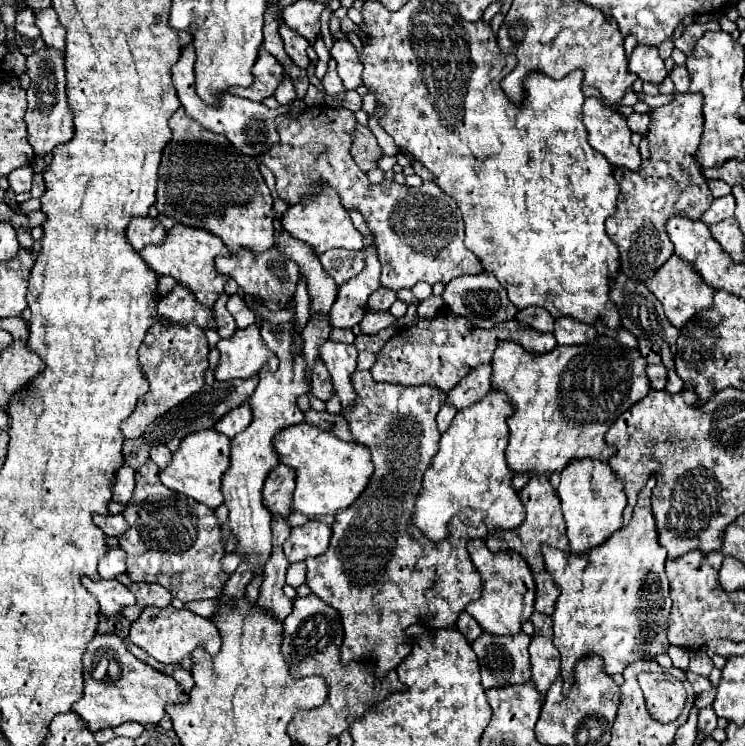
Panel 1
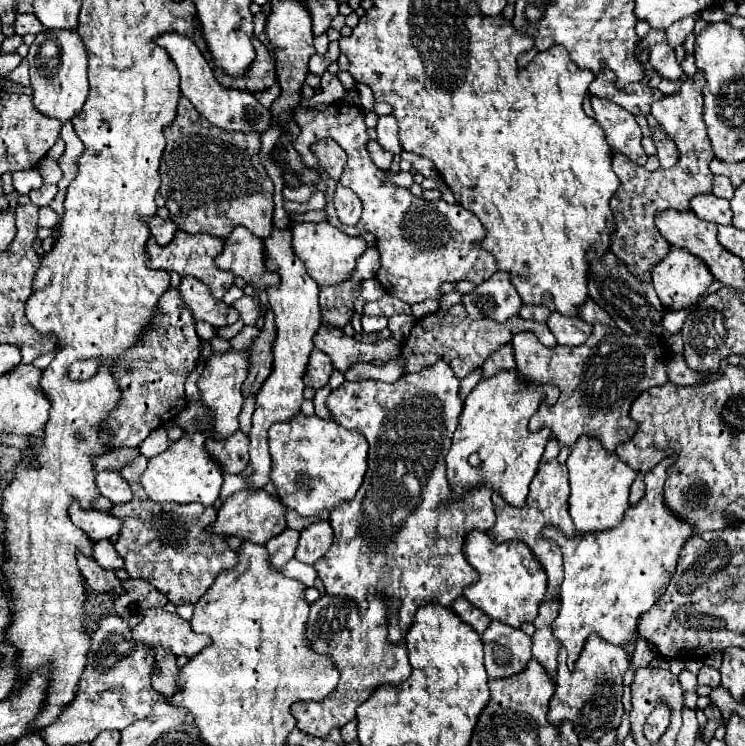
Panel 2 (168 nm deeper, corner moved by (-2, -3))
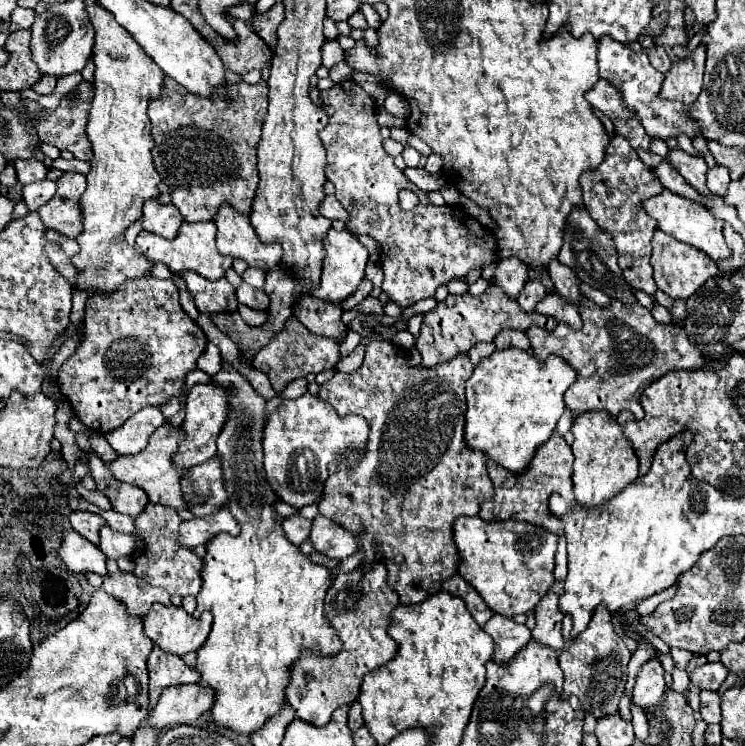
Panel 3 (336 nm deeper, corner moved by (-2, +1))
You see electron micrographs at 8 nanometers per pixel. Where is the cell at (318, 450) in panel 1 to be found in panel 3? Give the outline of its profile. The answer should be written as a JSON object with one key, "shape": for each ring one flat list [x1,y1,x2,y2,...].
{"shape":[[304,393,298,399,286,399,280,409,268,417,264,427,264,471,276,497,294,509,314,503,328,477,328,465,332,461,344,461,350,453,362,459,368,441,368,423,360,415,340,417,336,411]]}

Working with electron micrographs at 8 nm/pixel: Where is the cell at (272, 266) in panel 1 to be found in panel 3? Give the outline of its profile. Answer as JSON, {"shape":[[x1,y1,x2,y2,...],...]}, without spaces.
{"shape":[[222,205,214,219,218,233,216,233,216,247,222,255,230,255,236,259,244,259,250,267,268,269,278,264,282,258,282,249,278,243,264,245,260,243,250,219,240,215,230,205]]}

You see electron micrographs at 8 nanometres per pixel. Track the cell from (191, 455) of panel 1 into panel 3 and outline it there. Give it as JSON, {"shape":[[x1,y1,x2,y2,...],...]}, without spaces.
{"shape":[[166,423,150,437,148,447,142,453,134,455,134,457,116,459,114,463,110,463,110,471,118,481,124,481,124,483,144,489,150,503,172,507,176,511,188,509,190,503,186,501,186,497,182,493,182,473,174,465,174,455,178,455,178,447,182,445,182,439,184,439,184,431]]}

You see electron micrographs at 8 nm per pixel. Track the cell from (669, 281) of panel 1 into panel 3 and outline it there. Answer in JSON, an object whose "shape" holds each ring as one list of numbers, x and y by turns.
{"shape":[[660,229,654,233,654,239,652,239,652,261,650,263,654,269,654,281,656,281,658,289,664,291,666,295,670,295,672,299,688,299,710,277,720,273,718,265,706,253,680,243,680,241,672,239,670,235,664,235,664,231,660,231]]}

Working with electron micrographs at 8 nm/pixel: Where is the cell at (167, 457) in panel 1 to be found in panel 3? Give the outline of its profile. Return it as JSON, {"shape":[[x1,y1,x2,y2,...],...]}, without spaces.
{"shape":[[144,407,122,427,108,433,106,439,120,455,136,455,146,449,150,435,164,423,166,421,162,421,162,413,158,407]]}

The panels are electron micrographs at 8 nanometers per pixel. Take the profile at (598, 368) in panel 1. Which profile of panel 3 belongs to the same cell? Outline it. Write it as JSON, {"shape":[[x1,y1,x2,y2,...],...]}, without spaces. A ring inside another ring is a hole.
{"shape":[[584,299,580,305,580,315,584,319,584,325,580,331,572,331,564,323,558,323,558,327,552,333,544,331,540,327,530,327,526,331,526,337,530,339,530,349,538,361,544,363,550,355,558,355,576,371,576,383,572,383,568,387,568,391,564,393,564,403,574,413,574,417,578,417,578,413,586,413,586,411,606,411,612,419,616,419,622,411,630,411,636,419,642,419,644,411,640,405,640,395,650,383,654,383,656,379,660,379,662,375,666,375,670,371,700,369,706,363,702,353,688,341,682,327,658,323,652,317,652,313,638,303,622,305,620,301,612,301,610,309,600,309,592,299],[614,327,622,327,626,335,616,335,614,331,618,331,618,329,614,329]]}

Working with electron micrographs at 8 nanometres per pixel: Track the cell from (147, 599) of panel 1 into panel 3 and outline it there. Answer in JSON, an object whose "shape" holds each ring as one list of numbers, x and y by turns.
{"shape":[[108,559,108,575,102,577,96,573,83,573,89,584,102,588,118,601,126,605,126,613,134,617,142,617,152,603,170,605,170,595,164,589,150,587,144,579,138,579,132,573,124,573,118,569,116,561]]}

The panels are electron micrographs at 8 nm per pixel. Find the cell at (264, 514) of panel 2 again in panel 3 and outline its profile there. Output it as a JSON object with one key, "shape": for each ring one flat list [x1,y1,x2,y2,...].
{"shape":[[226,505,214,513,206,515,206,517,196,517,190,519,190,521,182,521,180,531,178,531,178,535,180,535,178,541,184,547,192,549,196,545,208,543,220,532,226,532,230,535,240,533,240,525]]}

